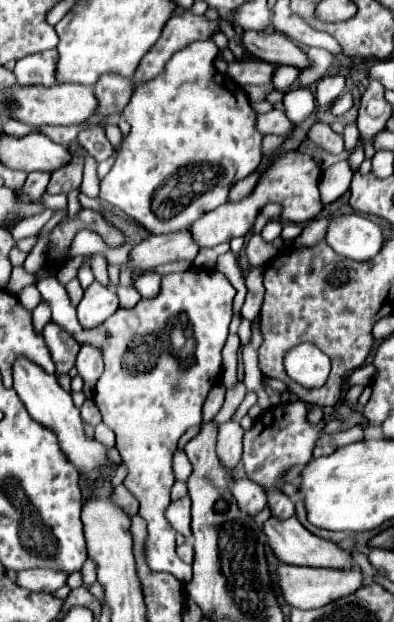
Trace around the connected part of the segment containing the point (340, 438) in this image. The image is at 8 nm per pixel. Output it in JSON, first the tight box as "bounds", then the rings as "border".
{"bounds":[313,426,365,458],"border":[[[355,426],[351,430],[343,430],[343,432],[335,432],[335,434],[323,434],[317,442],[315,442],[315,448],[313,448],[313,458],[319,458],[319,456],[327,456],[331,454],[333,450],[341,448],[341,446],[347,446],[347,444],[353,444],[353,442],[359,442],[365,438],[365,432],[361,426]]]}

